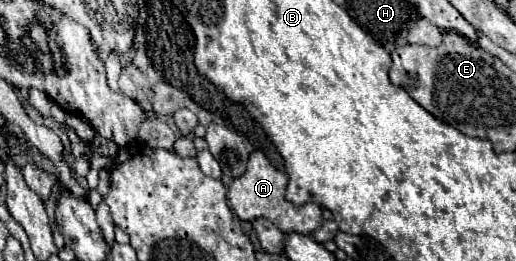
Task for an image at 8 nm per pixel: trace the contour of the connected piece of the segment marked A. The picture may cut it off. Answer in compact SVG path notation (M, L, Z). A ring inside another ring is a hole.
M253 151L247 163L247 171L233 179L229 185L229 205L237 213L239 219L253 221L255 217L267 217L271 223L275 223L283 233L303 233L309 235L315 229L321 227L323 215L321 207L317 203L305 203L305 205L293 205L285 199L285 187L287 187L287 175L277 171L263 151Z

